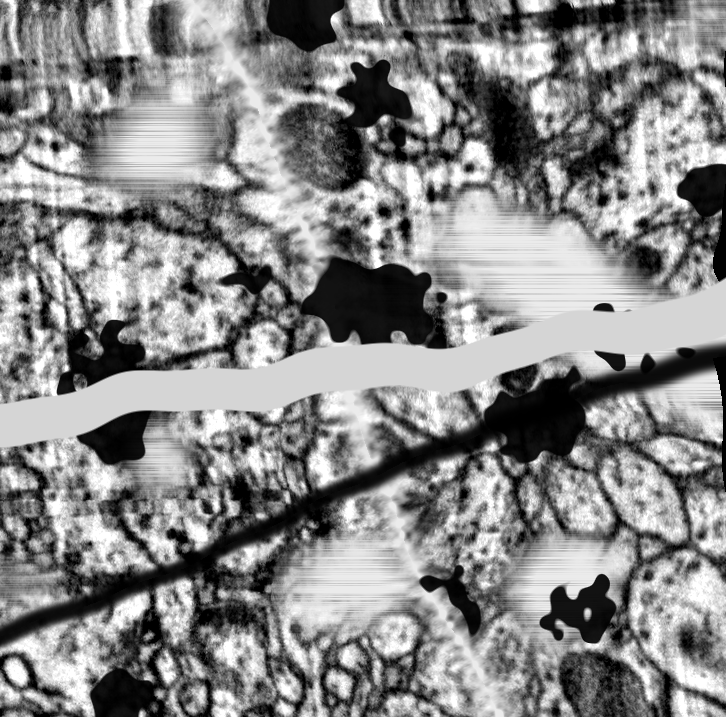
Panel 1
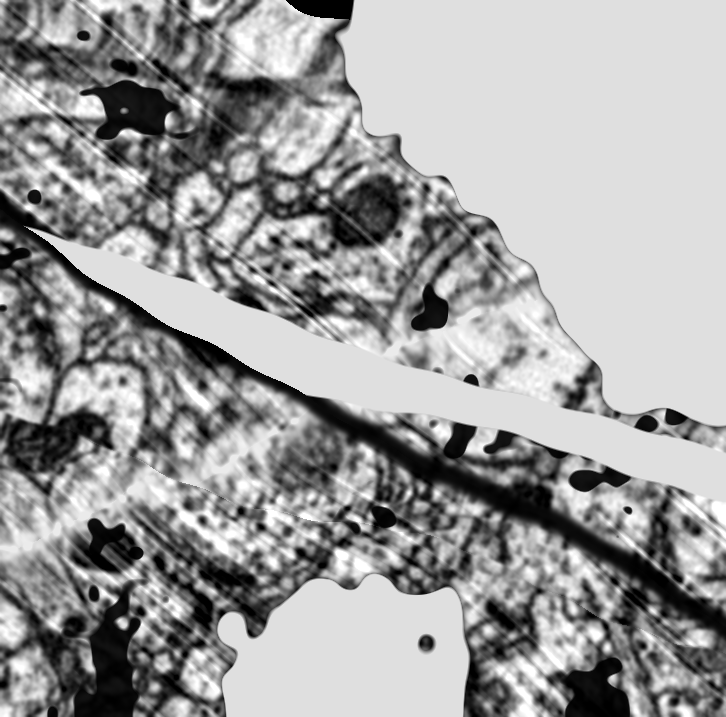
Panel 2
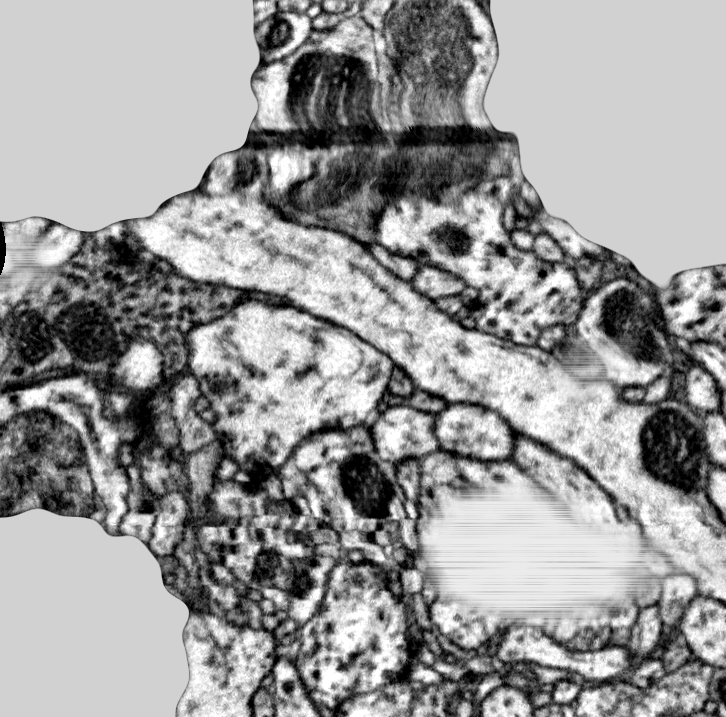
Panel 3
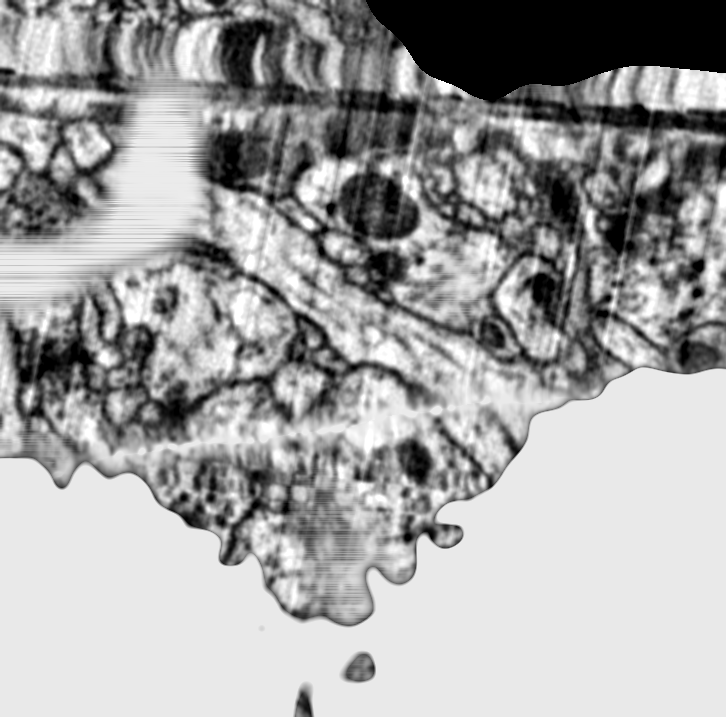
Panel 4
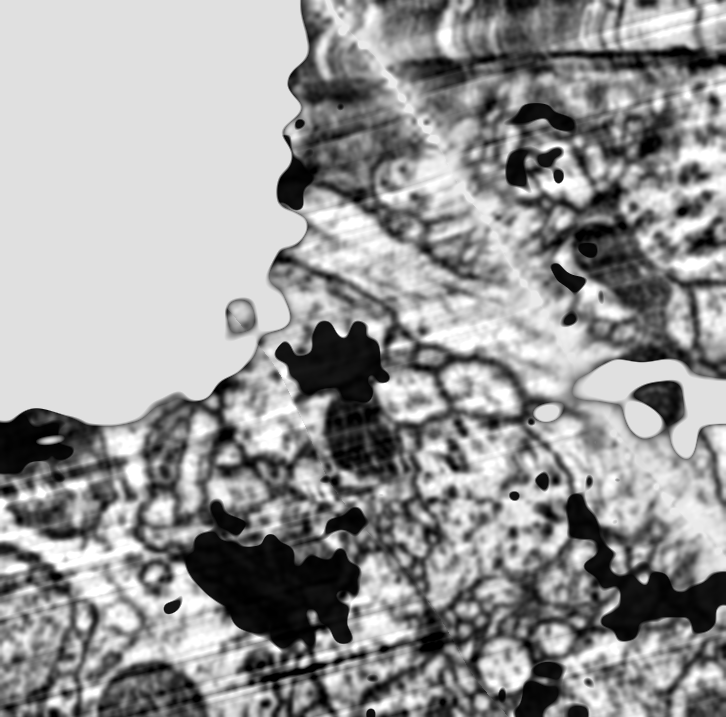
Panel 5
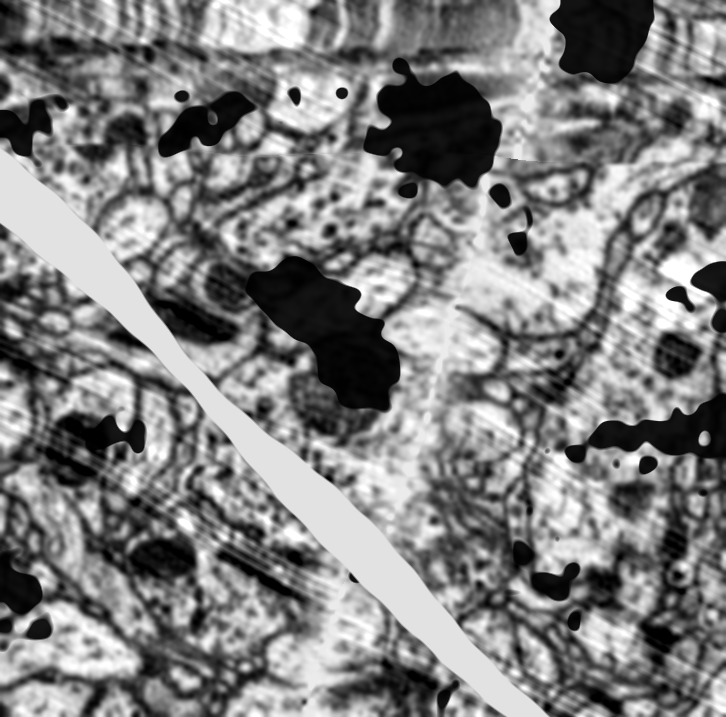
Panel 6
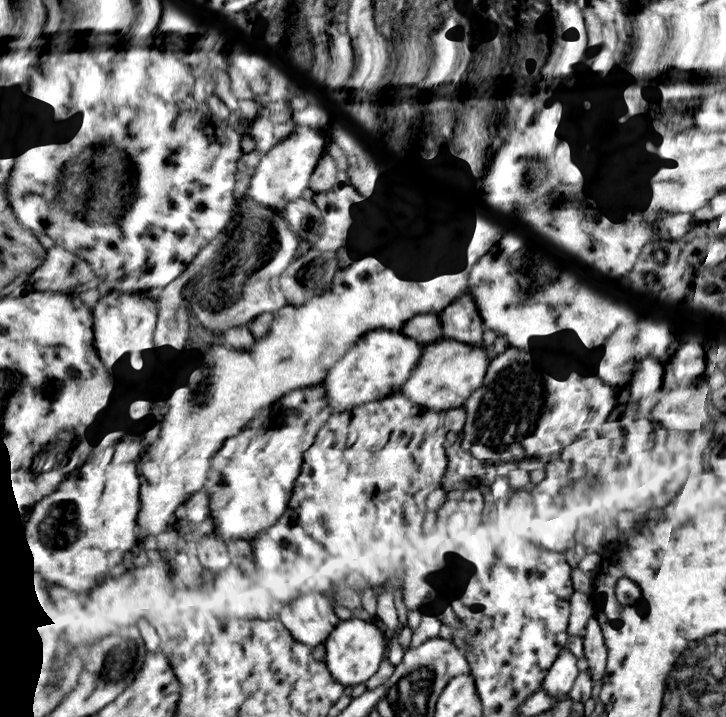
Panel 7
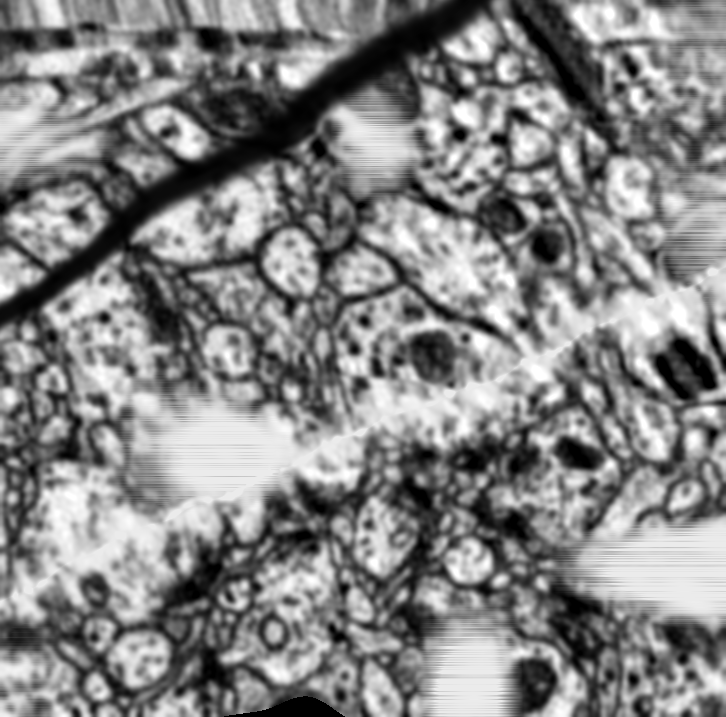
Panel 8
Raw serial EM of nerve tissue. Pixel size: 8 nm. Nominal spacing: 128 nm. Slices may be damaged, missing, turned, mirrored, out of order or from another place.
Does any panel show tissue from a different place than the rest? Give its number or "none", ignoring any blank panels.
none

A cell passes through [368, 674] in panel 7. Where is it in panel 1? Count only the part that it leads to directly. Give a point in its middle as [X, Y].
[397, 634]

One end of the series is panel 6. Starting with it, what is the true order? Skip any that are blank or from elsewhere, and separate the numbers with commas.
6, 2, 8, 1, 4, 3, 5, 7

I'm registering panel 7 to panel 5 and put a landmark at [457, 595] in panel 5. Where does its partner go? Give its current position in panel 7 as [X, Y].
[403, 568]

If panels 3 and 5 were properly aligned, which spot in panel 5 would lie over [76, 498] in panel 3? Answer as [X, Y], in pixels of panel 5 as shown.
[90, 484]

